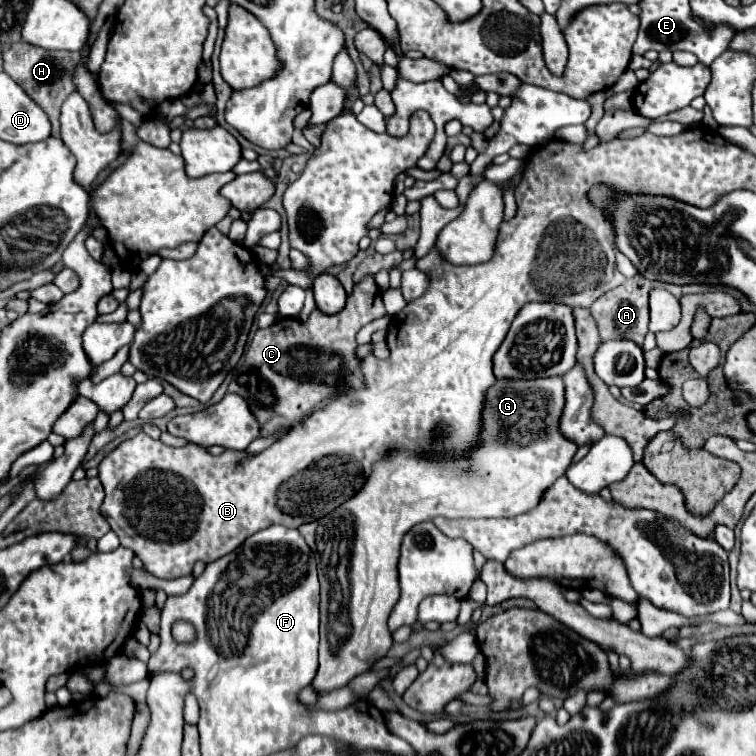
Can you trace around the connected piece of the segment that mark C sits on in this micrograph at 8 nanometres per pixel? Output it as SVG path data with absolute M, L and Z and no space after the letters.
M365 275L355 283L353 293L337 315L313 309L307 321L277 319L271 327L255 333L233 373L229 393L241 395L249 403L251 413L261 425L261 437L289 431L313 411L329 403L329 399L339 397L347 389L365 387L355 337L363 325L383 315L381 289L373 275Z

